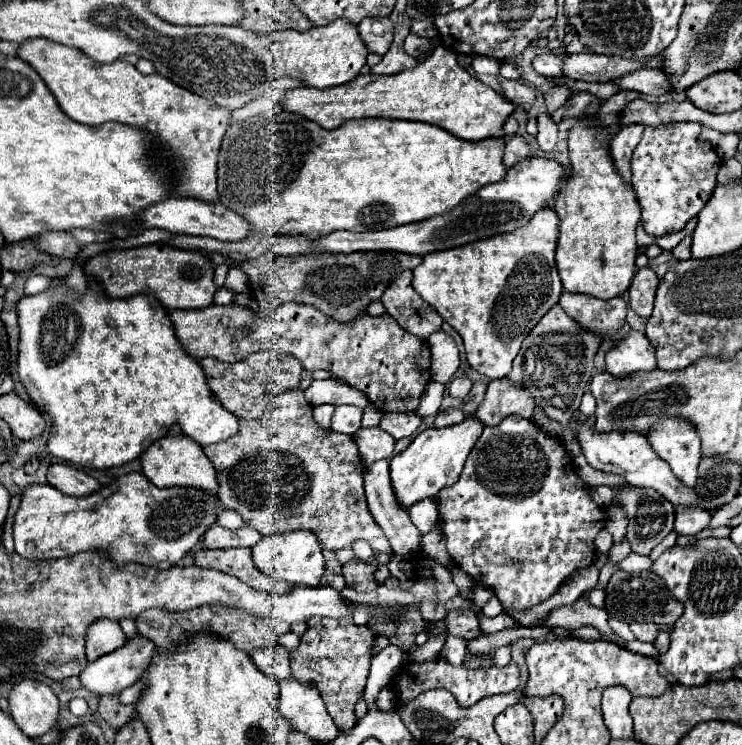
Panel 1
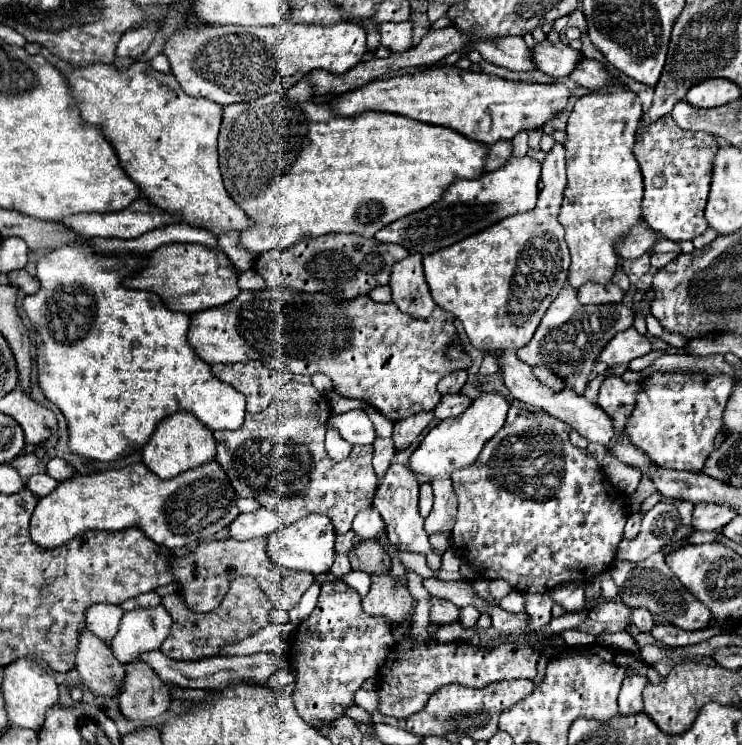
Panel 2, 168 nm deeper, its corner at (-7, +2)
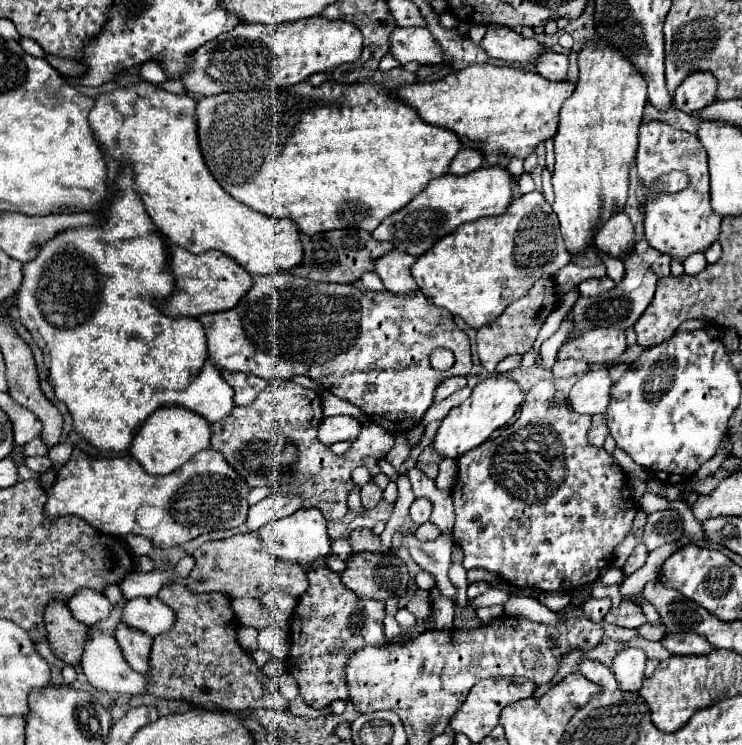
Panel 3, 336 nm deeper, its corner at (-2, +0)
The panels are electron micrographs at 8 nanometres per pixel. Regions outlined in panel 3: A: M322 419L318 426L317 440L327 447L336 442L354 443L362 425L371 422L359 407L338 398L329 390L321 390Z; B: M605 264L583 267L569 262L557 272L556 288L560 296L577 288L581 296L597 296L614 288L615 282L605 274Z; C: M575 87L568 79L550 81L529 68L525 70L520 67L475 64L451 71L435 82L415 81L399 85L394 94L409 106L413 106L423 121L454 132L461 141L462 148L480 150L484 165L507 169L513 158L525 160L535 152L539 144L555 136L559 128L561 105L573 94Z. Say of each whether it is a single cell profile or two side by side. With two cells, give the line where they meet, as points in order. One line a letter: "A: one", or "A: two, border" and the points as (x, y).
A: two, border (322, 417), (348, 414), (354, 417), (361, 425)
B: two, border (606, 275), (586, 278), (577, 287)
C: one

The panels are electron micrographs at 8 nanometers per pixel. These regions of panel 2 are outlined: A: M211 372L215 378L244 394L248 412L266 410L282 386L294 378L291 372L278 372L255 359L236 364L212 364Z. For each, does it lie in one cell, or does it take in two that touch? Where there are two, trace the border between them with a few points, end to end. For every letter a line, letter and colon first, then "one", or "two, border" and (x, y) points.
A: one

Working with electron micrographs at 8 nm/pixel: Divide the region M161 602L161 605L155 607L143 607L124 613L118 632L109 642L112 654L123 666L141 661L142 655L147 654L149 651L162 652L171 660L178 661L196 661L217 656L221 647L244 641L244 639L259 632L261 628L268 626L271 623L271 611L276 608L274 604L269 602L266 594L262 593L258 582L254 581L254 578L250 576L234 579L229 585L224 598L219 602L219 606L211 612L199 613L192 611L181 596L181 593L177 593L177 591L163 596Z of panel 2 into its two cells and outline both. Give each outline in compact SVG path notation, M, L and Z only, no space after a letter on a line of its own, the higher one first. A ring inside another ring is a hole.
M250 576L234 579L219 606L211 612L192 611L177 591L163 596L161 602L172 617L172 626L159 652L178 661L196 661L219 655L221 647L244 641L268 626L271 623L271 611L276 608L262 593L258 582Z
M162 605L124 613L110 650L120 664L135 664L149 651L159 651L172 626L172 617Z

